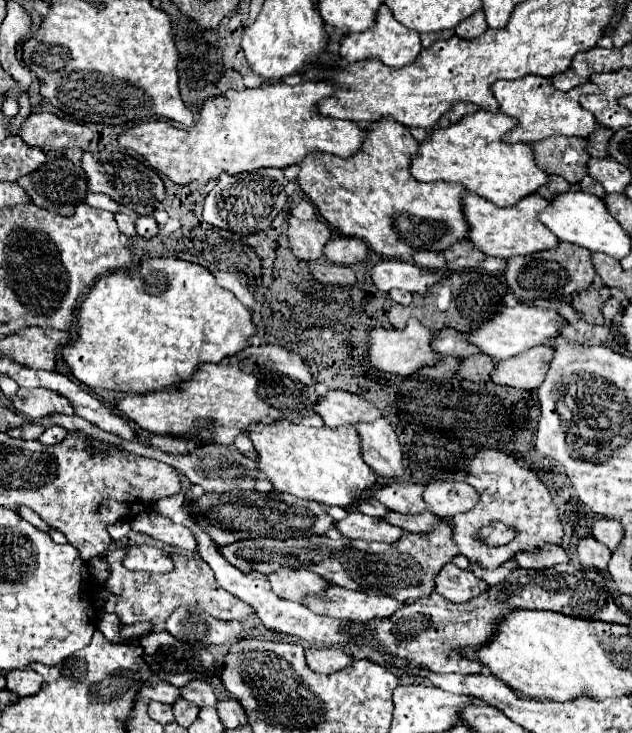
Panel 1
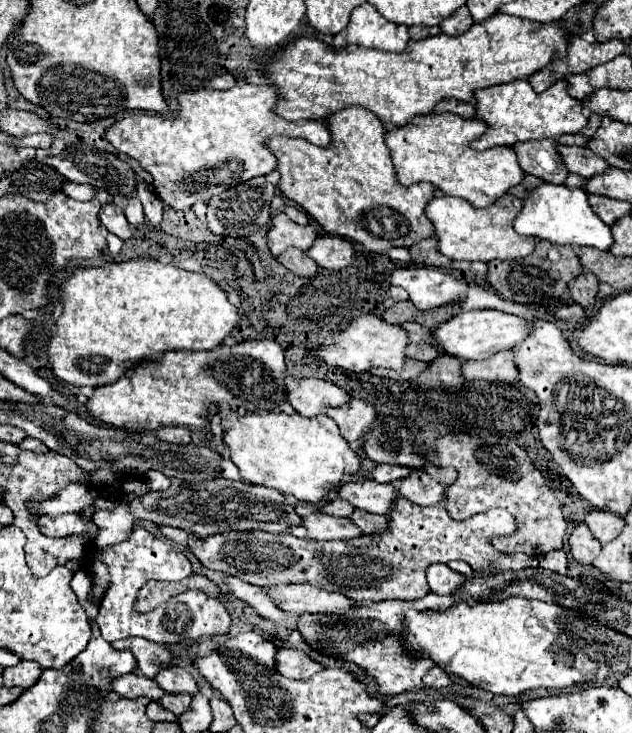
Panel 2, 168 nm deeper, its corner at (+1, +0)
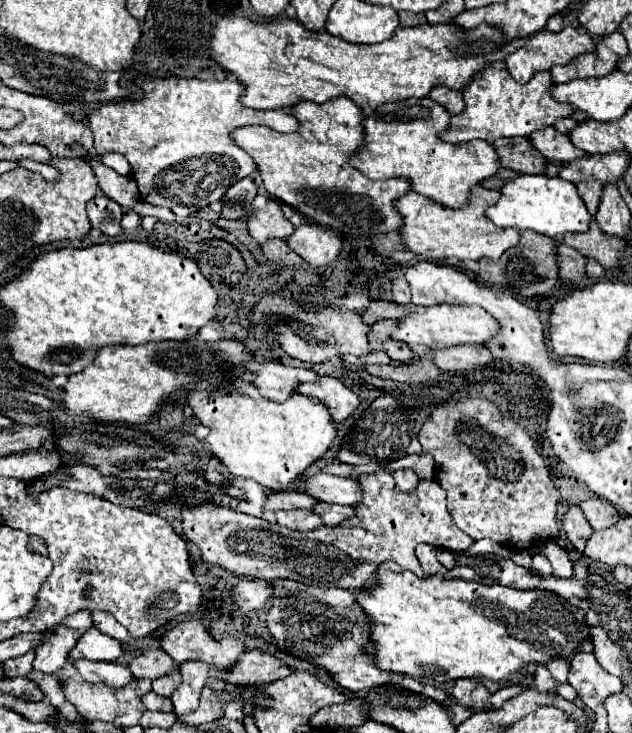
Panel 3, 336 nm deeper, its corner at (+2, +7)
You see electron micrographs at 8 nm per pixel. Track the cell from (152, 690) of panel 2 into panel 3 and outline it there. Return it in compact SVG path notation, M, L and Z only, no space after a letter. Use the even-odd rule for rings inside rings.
M80 658L80 660L74 660L74 668L86 682L102 682L112 688L122 688L132 678L126 666L114 664L114 662L92 662L92 660Z

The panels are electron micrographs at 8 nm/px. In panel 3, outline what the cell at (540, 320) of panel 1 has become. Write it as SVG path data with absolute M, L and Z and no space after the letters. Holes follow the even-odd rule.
M436 304L414 308L398 320L398 328L390 334L390 338L406 344L424 344L428 348L450 348L456 344L484 344L494 336L494 330L498 330L498 322L494 322L494 318L480 306Z

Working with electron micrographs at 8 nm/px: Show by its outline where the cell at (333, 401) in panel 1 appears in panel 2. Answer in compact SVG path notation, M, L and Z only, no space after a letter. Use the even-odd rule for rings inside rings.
M315 377L301 379L299 385L287 393L291 407L303 417L317 417L329 409L349 403L349 399L351 395L345 389Z

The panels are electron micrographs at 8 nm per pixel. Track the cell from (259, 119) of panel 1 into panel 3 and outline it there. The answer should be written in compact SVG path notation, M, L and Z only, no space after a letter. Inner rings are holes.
M138 78L134 80L138 88L142 88L142 98L136 100L118 100L106 102L104 106L92 110L88 114L88 126L94 134L96 154L104 156L106 152L118 152L126 156L132 168L132 178L138 184L138 192L142 202L154 206L166 206L176 216L186 218L202 210L200 206L208 206L224 196L224 192L238 180L256 172L254 160L234 142L230 140L230 130L248 124L262 124L278 132L294 132L298 122L290 112L284 110L254 110L246 108L238 102L242 94L242 86L236 86L232 80L196 80L196 78Z

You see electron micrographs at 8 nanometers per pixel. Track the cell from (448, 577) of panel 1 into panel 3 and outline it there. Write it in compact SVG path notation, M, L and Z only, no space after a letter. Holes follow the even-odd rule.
M428 544L416 546L416 558L418 558L424 574L428 574L428 576L434 576L434 574L440 576L442 574L444 566L436 562L436 550L432 546L428 546Z

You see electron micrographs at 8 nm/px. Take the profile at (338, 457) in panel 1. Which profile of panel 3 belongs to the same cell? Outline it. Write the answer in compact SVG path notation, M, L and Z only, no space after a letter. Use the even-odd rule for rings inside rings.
M188 392L188 406L202 426L210 428L206 436L208 452L218 458L232 476L250 478L268 490L290 488L304 468L318 460L336 438L330 412L318 402L318 398L292 394L284 402L272 402L266 398L254 400L238 392Z

